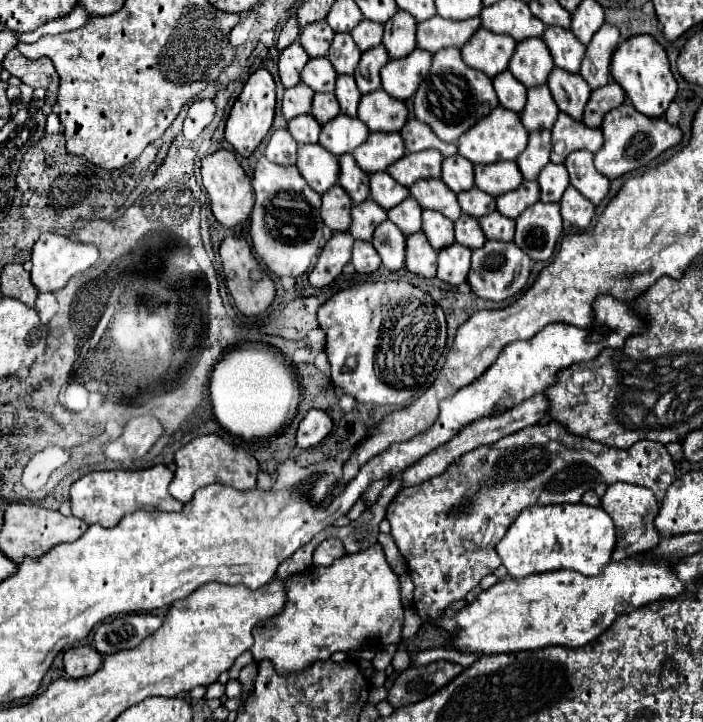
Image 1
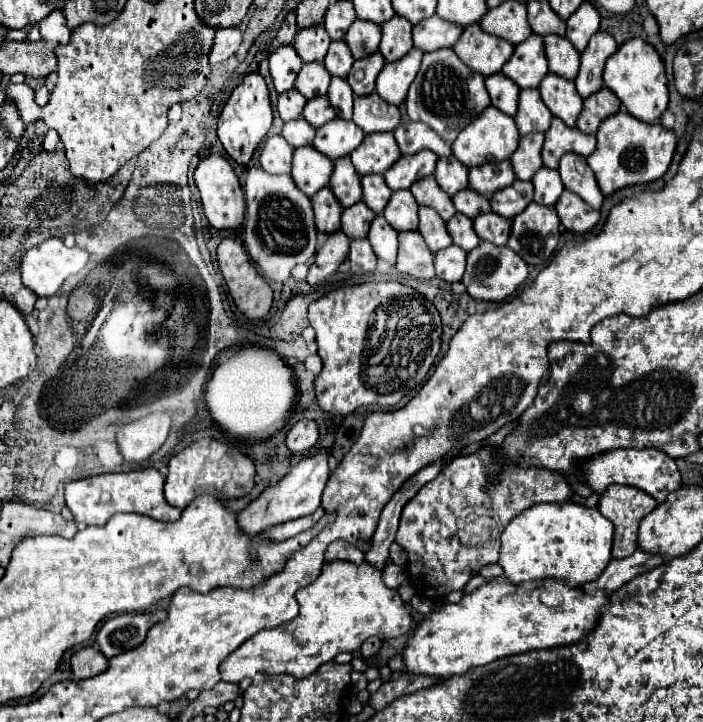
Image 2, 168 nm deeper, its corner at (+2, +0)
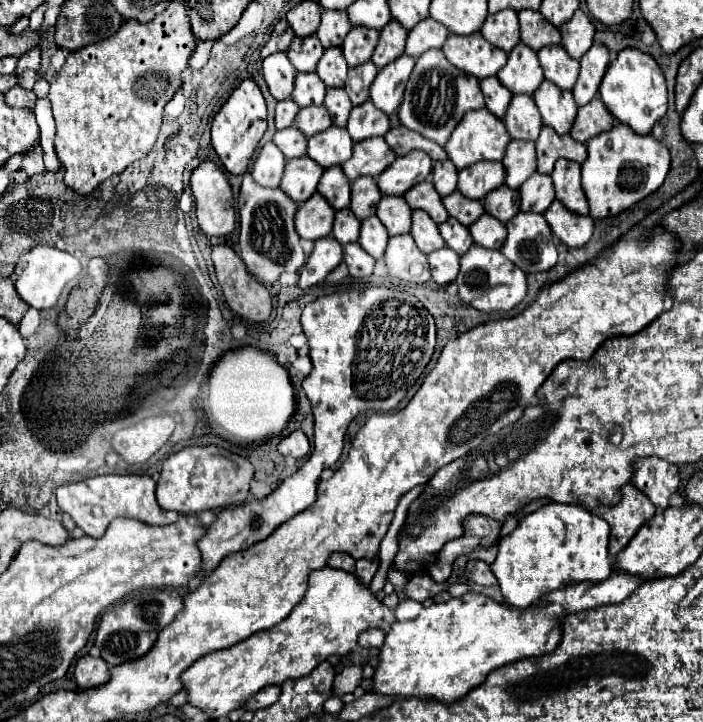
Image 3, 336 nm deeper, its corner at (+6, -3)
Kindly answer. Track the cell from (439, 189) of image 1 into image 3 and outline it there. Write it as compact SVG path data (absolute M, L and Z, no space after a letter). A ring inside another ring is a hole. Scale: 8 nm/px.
M422 181L420 185L408 189L408 193L404 193L404 199L412 209L426 211L438 225L448 219L448 211L442 205L442 197L438 195L430 181Z

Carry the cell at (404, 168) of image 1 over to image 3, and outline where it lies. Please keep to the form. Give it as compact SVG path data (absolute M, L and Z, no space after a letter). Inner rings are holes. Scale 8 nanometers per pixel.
M412 151L396 157L388 169L376 179L382 195L404 195L410 187L418 185L432 173L432 159L424 151Z

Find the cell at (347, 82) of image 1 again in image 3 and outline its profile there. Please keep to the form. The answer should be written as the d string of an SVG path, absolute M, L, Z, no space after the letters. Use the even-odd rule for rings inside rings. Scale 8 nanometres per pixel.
M328 89L326 99L324 99L324 107L328 109L332 123L336 127L346 127L346 121L348 121L350 109L352 109L352 101L344 93L344 89Z

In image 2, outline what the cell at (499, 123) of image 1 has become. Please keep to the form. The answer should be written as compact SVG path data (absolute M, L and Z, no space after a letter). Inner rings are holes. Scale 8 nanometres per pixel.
M488 106L488 110L484 110L484 114L480 114L480 118L476 118L476 122L472 122L472 126L468 126L468 130L460 134L460 138L456 138L456 142L452 144L452 152L464 166L472 168L472 166L482 166L486 162L508 160L510 154L518 148L518 142L520 142L520 132L516 128L514 118L496 110L496 106Z

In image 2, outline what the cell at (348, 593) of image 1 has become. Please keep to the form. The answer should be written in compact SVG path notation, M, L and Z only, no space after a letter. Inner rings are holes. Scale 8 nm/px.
M324 562L320 576L312 584L300 588L296 600L300 612L294 620L254 634L222 660L220 670L224 682L238 684L242 678L254 678L256 672L284 672L294 678L306 678L336 654L360 650L362 642L368 638L398 638L412 626L410 612L398 592L388 588L382 580L382 570L368 562Z

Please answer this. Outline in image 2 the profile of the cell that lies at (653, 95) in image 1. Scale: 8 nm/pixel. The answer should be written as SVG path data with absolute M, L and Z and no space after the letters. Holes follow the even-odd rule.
M632 38L624 42L612 54L612 58L608 58L604 68L604 86L610 88L624 104L624 108L642 122L660 120L662 112L668 108L668 78L664 62L654 50L654 46L642 38Z

